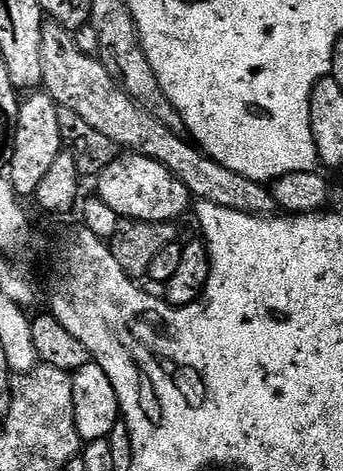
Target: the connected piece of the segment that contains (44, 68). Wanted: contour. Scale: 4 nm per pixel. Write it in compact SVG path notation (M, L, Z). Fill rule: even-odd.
M47 20L43 23L41 72L42 89L59 107L73 108L73 112L77 112L77 116L81 116L85 124L90 124L97 128L97 132L109 136L109 140L113 140L113 144L117 144L124 151L157 160L157 164L169 168L169 172L173 172L173 176L177 176L177 180L185 184L192 199L209 206L233 208L233 212L264 216L276 213L275 195L264 183L249 180L249 176L241 176L233 172L233 168L225 168L225 164L217 164L217 160L204 154L186 137L165 128L161 120L145 112L145 108L138 106L115 83L113 76L105 72L98 57L90 58L81 52L74 43L74 33L66 30L59 22Z

